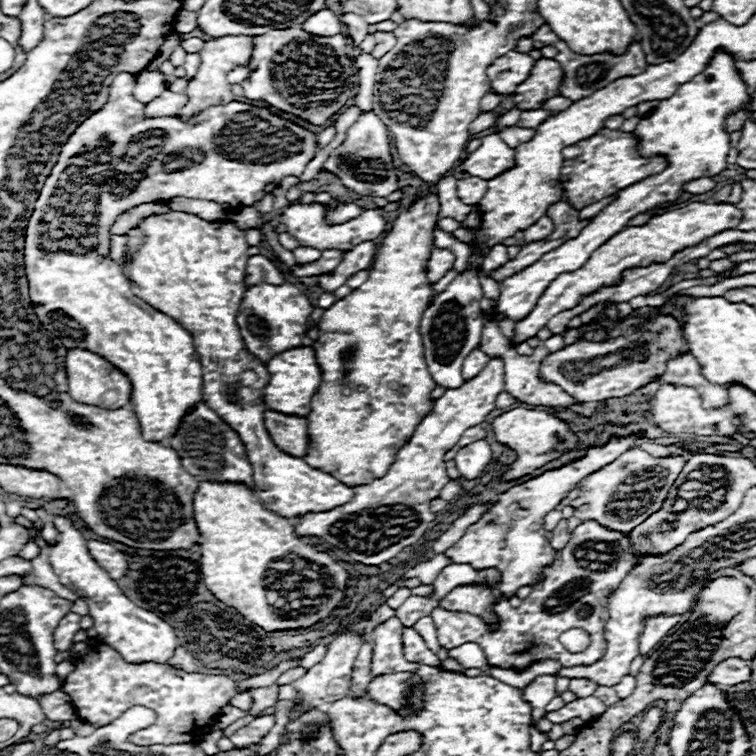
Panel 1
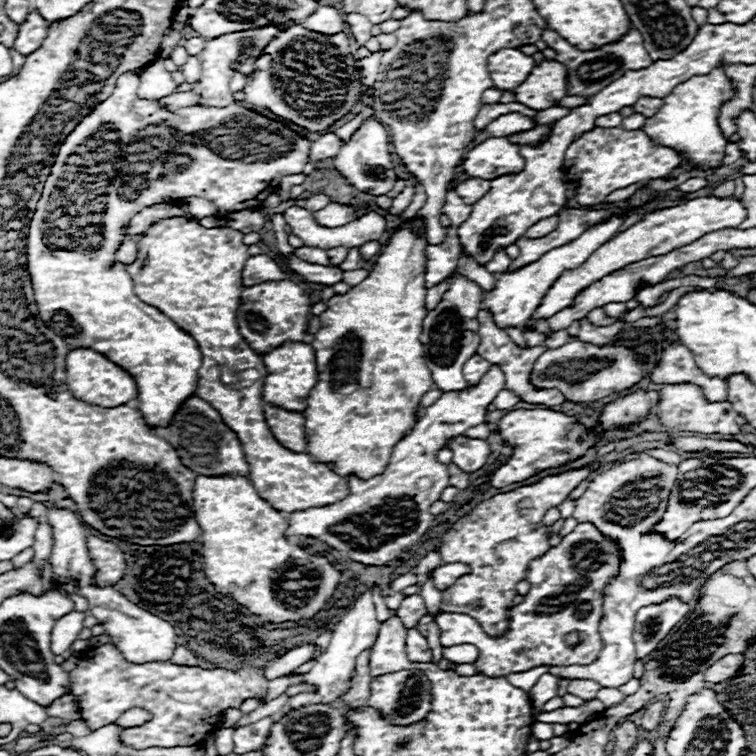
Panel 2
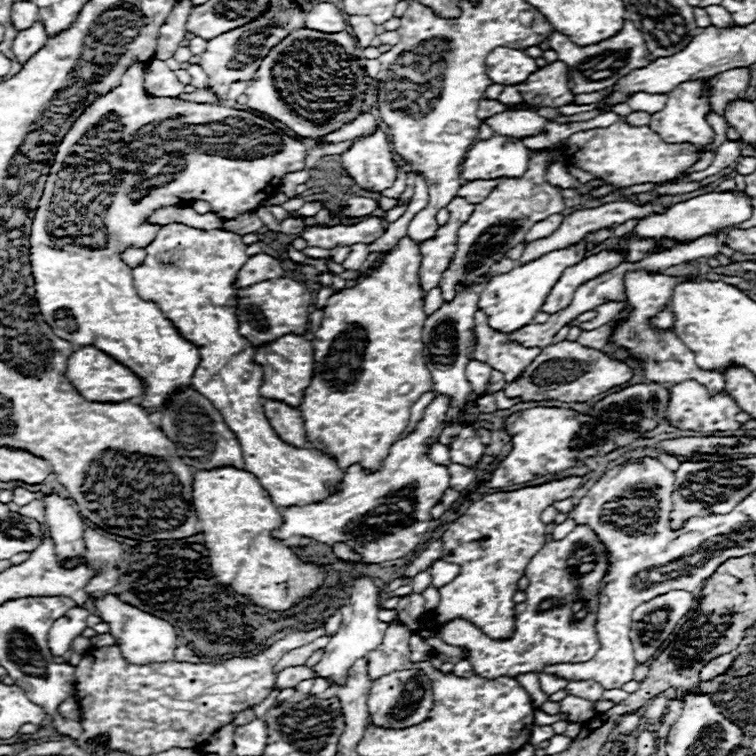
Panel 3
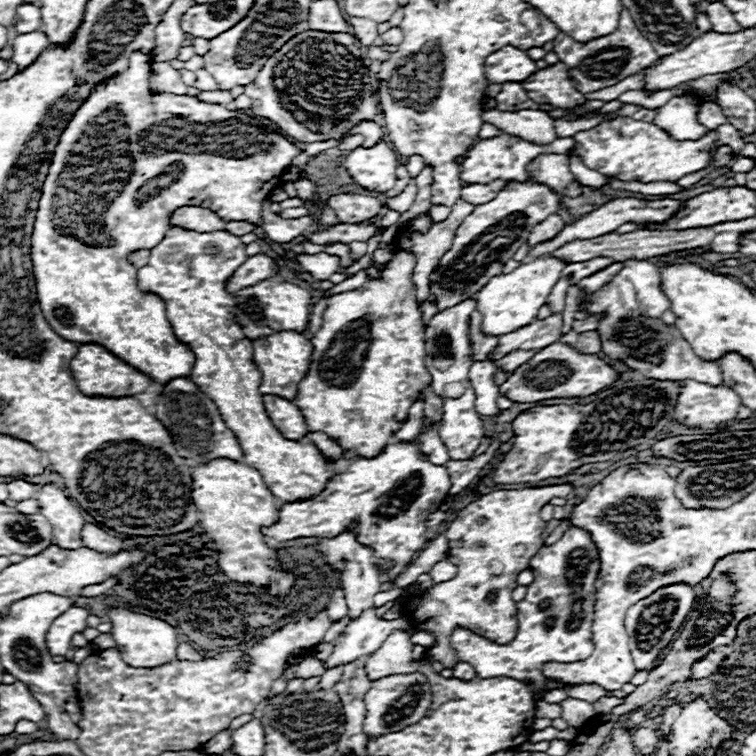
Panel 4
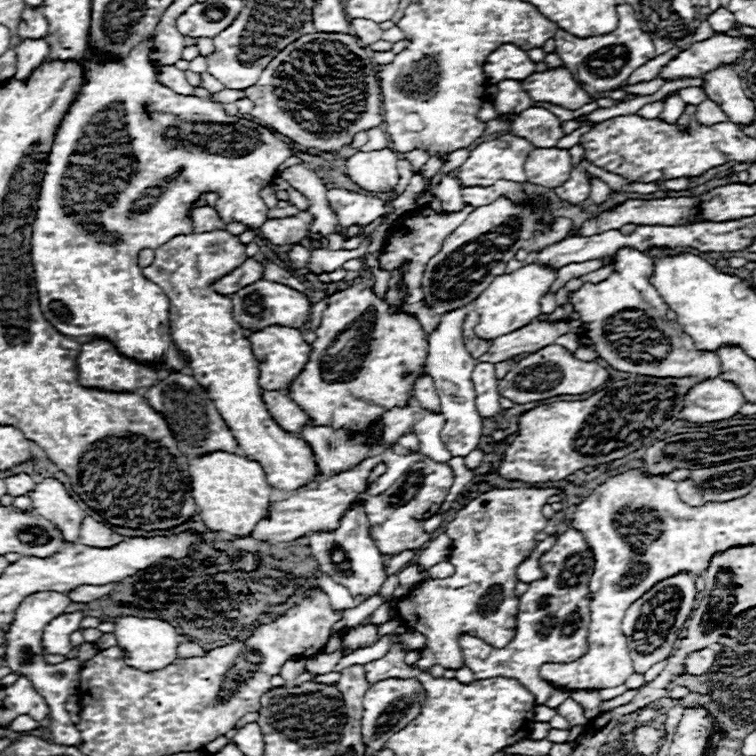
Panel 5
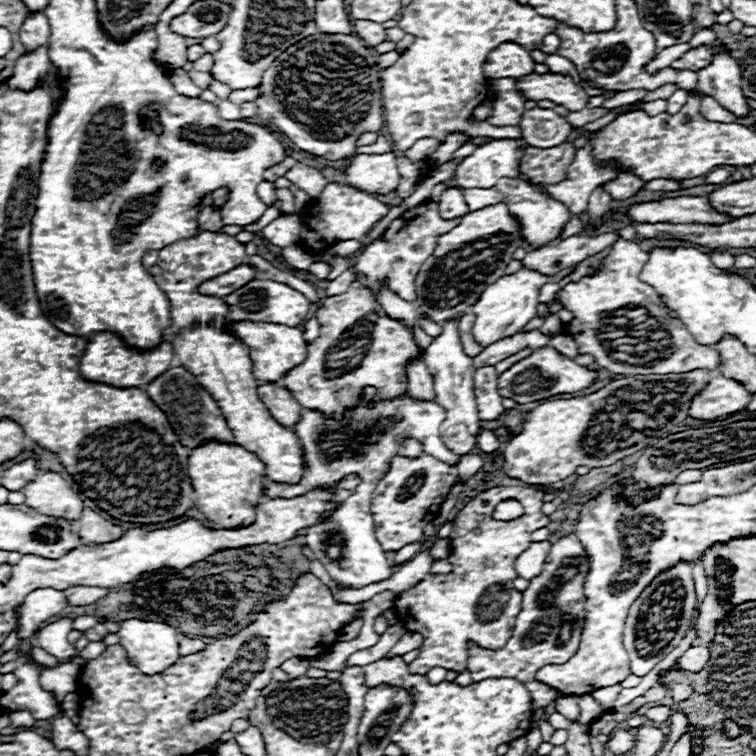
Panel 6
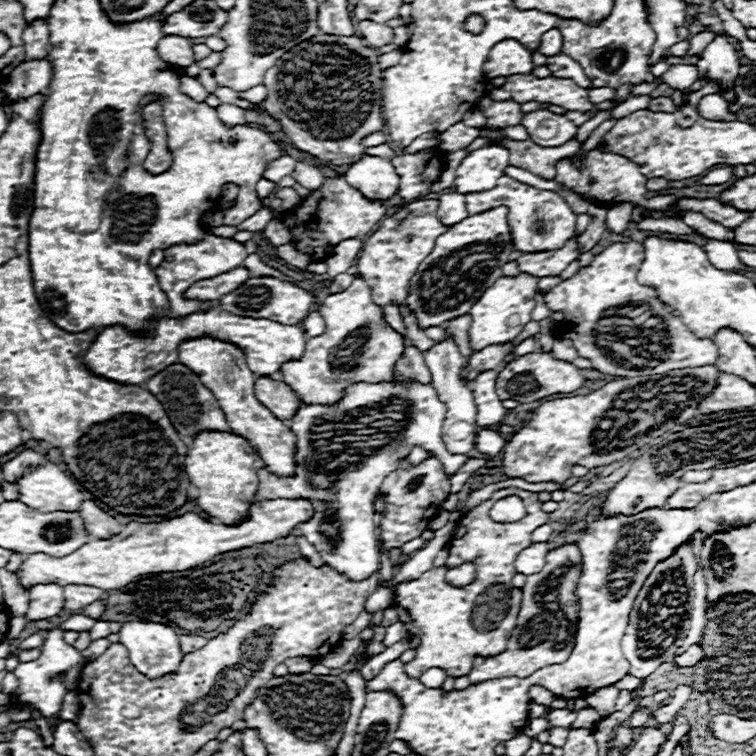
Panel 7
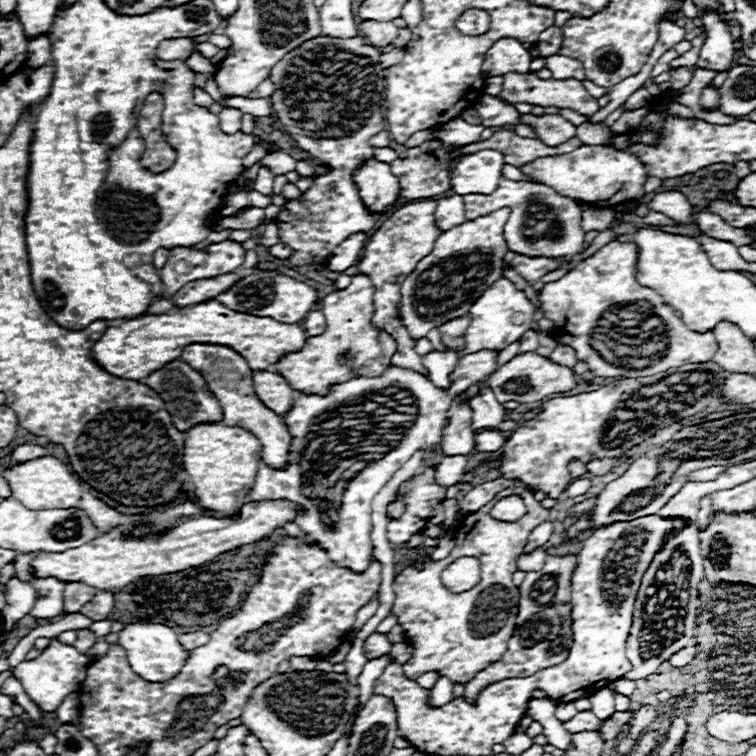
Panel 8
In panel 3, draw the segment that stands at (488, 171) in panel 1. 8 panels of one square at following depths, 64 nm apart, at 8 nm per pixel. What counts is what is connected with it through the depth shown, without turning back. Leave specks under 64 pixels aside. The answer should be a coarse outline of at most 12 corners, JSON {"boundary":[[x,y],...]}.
{"boundary":[[510,136],[476,142],[466,180],[520,178],[528,148]]}

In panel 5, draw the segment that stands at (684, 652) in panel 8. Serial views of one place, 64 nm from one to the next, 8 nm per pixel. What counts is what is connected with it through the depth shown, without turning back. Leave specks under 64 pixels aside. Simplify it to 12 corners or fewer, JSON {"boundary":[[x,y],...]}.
{"boundary":[[710,646],[686,658],[686,672],[702,676],[724,646]]}

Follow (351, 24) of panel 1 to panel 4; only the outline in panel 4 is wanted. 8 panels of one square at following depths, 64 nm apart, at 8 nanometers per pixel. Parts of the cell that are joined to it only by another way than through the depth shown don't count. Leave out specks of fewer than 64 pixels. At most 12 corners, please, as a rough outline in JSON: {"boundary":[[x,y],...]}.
{"boundary":[[346,18],[362,46],[378,38],[374,20]]}

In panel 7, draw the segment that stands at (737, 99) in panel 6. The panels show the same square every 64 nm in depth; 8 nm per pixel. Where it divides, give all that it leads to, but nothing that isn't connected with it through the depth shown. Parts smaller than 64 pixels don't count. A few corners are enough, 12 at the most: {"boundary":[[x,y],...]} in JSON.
{"boundary":[[718,36],[702,52],[700,76],[722,82],[726,102],[736,100],[738,54]]}

